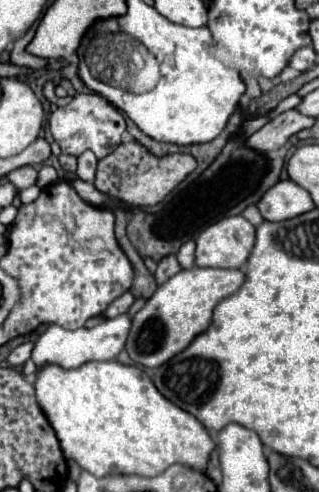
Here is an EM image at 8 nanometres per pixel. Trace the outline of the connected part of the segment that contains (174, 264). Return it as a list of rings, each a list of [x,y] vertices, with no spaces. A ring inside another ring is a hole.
[[[165,256],[165,258],[159,262],[157,272],[155,272],[157,284],[159,284],[159,286],[165,284],[165,282],[167,282],[171,276],[175,276],[179,270],[181,270],[181,266],[179,266],[179,262],[175,260],[175,256]]]

